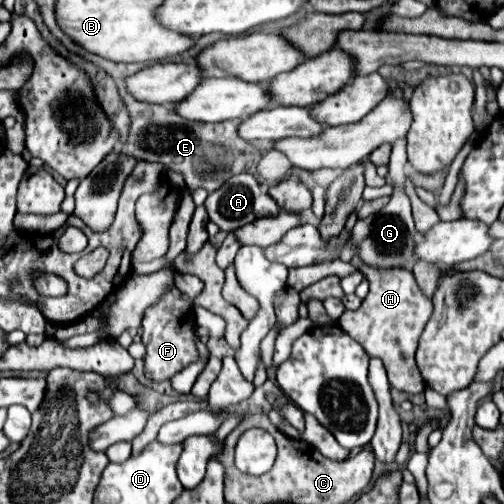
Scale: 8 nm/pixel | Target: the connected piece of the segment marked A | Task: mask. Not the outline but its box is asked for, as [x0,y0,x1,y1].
[204,173,280,231]

